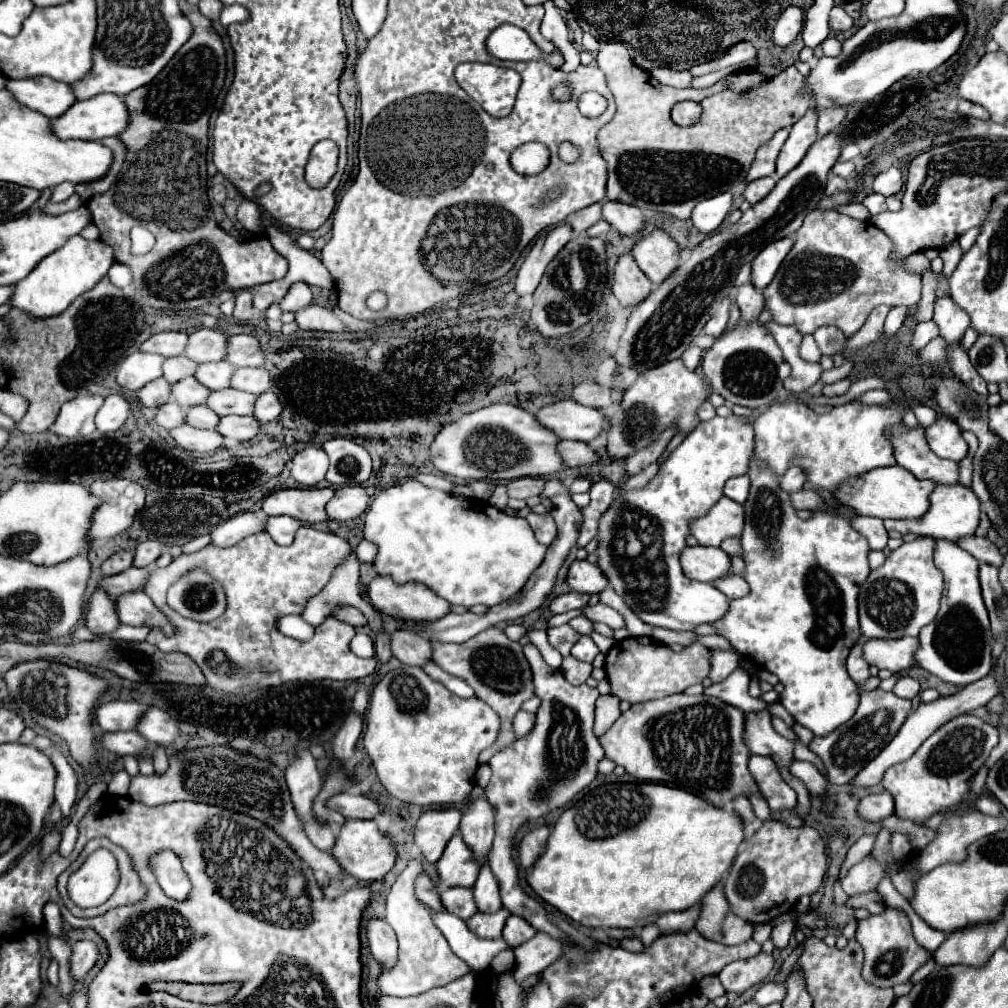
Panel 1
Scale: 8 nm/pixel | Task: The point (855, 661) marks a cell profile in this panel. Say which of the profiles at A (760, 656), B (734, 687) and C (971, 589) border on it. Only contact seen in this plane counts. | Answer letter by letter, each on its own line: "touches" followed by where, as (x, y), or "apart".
A: touches (846, 662)
B: apart
C: apart

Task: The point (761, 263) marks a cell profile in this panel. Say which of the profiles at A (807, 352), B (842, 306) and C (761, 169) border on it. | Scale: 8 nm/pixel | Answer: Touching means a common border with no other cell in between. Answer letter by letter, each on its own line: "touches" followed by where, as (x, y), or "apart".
A: apart
B: touches (780, 264)
C: apart

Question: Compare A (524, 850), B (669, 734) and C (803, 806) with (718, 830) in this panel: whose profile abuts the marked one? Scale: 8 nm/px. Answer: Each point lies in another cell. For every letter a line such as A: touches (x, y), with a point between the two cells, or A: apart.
A: touches (541, 851)
B: touches (687, 792)
C: apart

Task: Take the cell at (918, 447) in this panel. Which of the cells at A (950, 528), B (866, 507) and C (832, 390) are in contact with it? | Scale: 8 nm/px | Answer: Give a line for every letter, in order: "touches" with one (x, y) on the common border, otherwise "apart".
A: touches (947, 484)
B: touches (913, 474)
C: apart

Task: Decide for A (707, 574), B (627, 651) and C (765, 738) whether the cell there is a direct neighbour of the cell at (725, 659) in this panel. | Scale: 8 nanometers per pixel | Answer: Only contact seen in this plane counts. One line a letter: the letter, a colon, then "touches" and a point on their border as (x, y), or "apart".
A: apart
B: touches (710, 663)
C: apart

